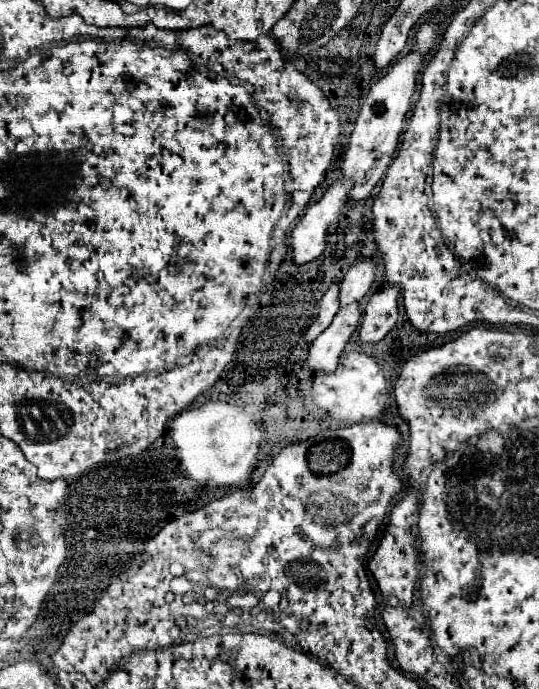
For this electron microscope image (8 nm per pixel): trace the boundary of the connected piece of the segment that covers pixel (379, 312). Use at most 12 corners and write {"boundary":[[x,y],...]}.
{"boundary":[[400,289],[376,291],[364,307],[360,341],[378,343],[398,321]]}

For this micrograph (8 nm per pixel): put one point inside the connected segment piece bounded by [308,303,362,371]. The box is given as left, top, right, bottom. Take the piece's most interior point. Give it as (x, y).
(324, 354)

